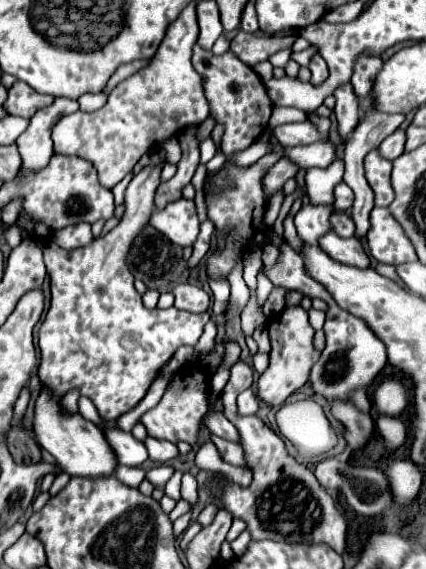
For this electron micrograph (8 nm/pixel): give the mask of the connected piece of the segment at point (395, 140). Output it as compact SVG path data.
M397 129L395 133L391 133L391 135L379 145L379 153L381 153L385 159L389 159L389 161L397 159L403 151L405 151L405 131L403 131L403 129Z

